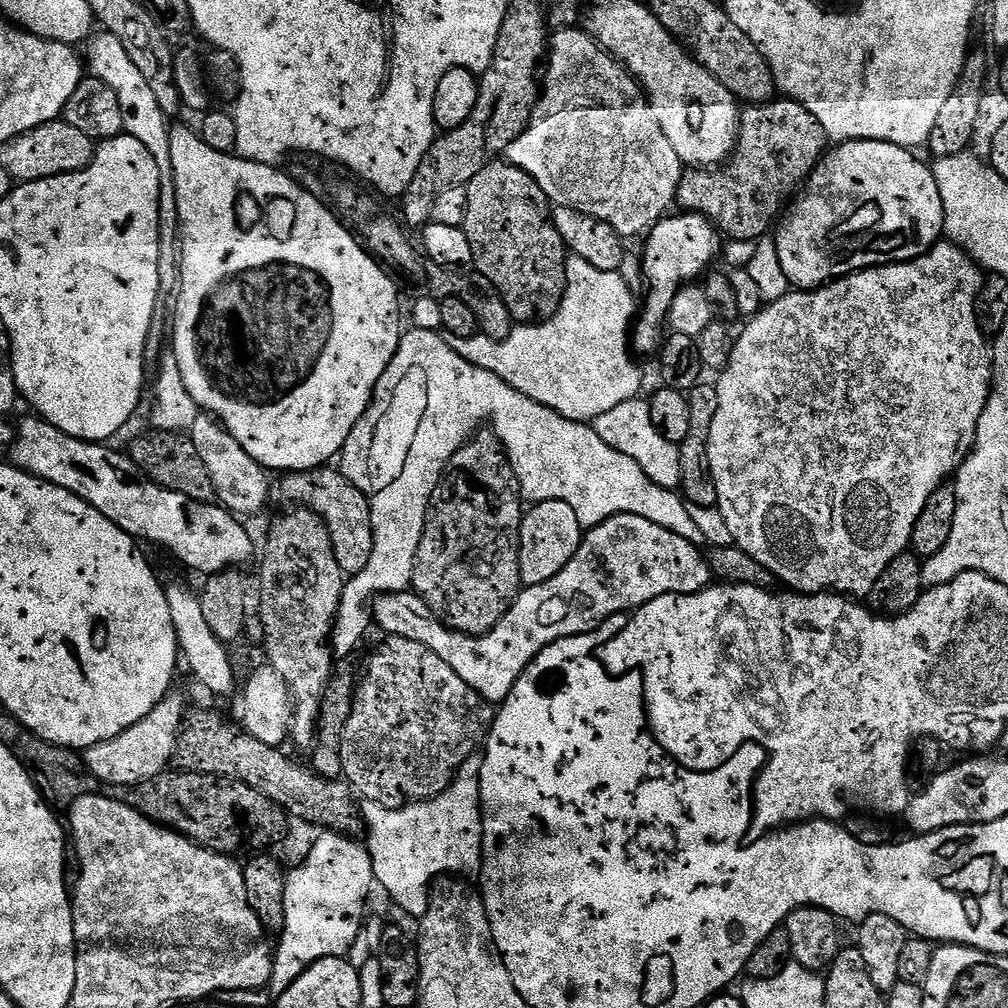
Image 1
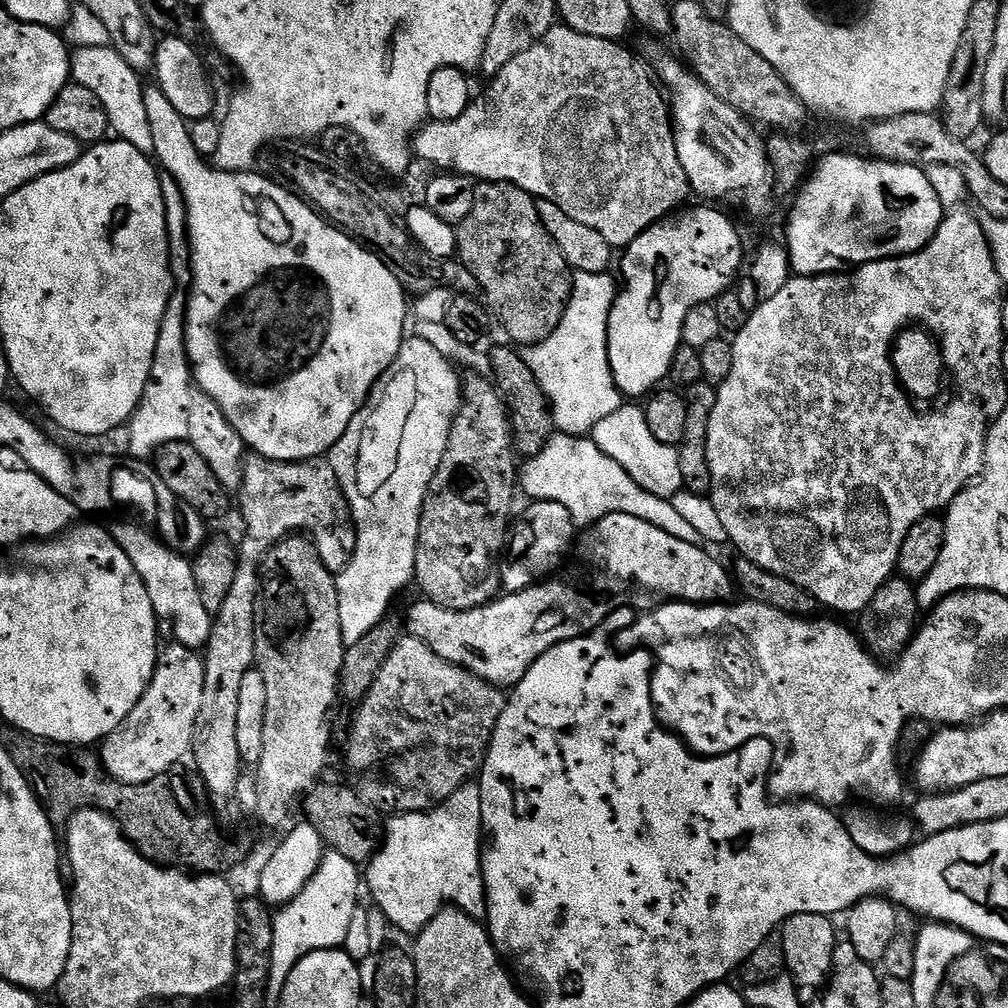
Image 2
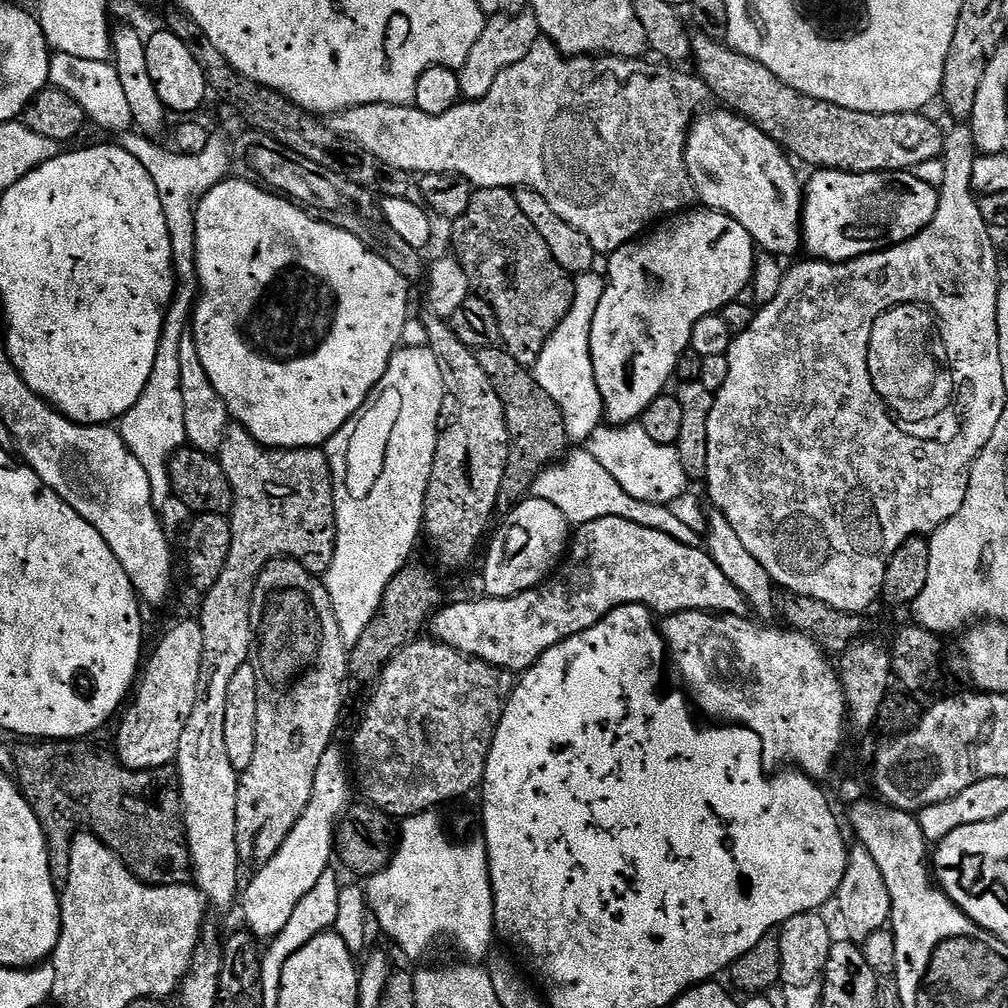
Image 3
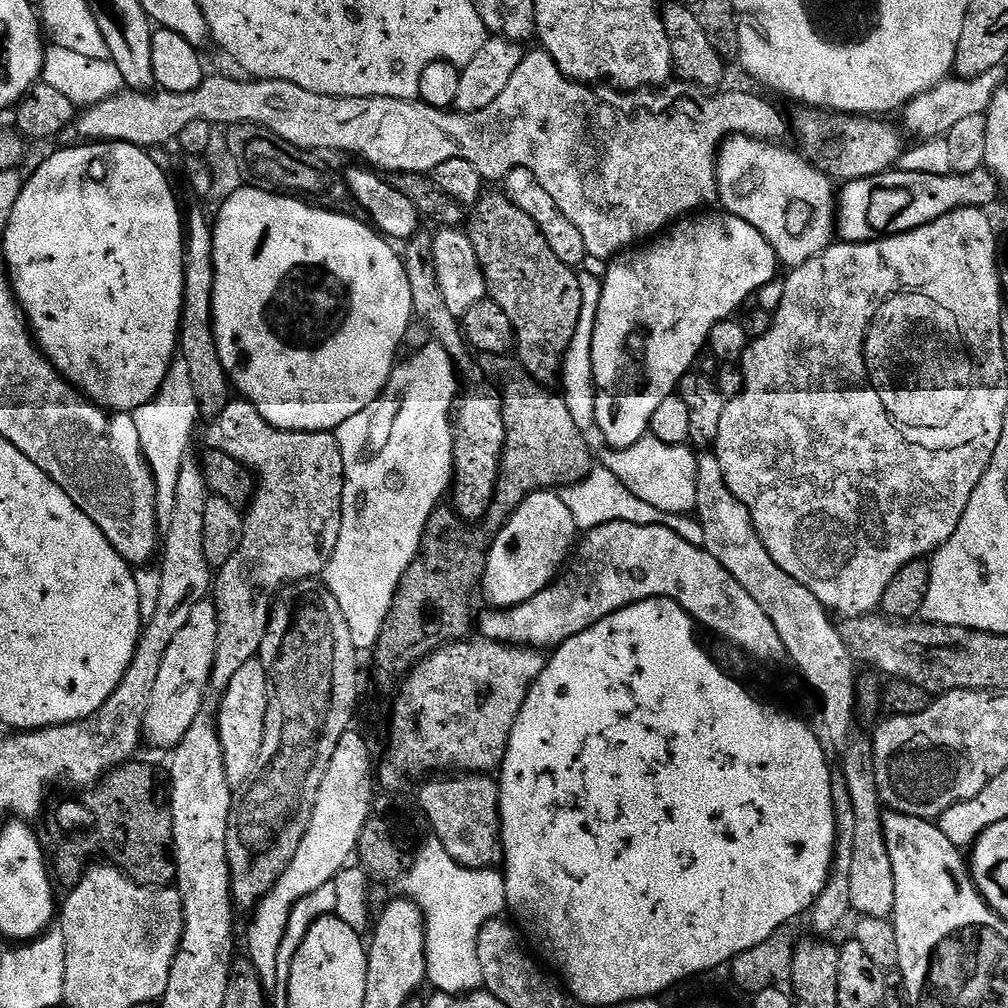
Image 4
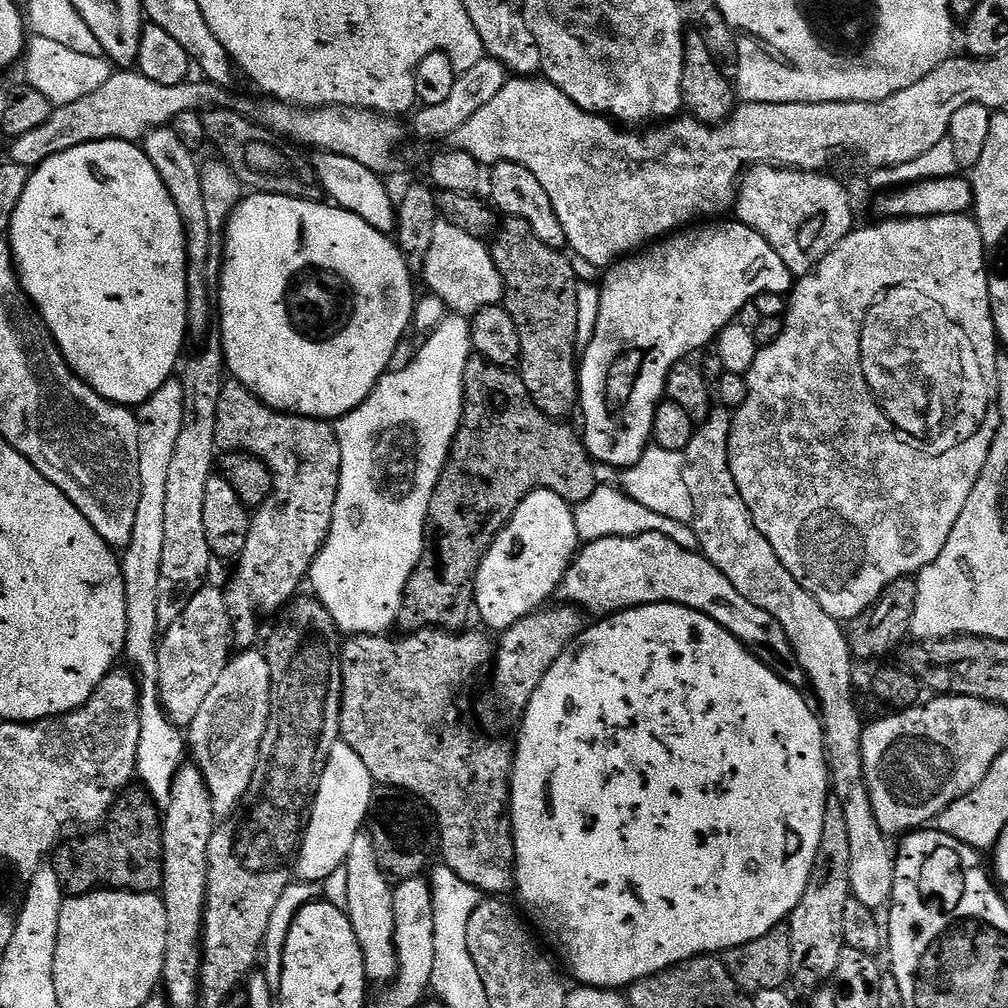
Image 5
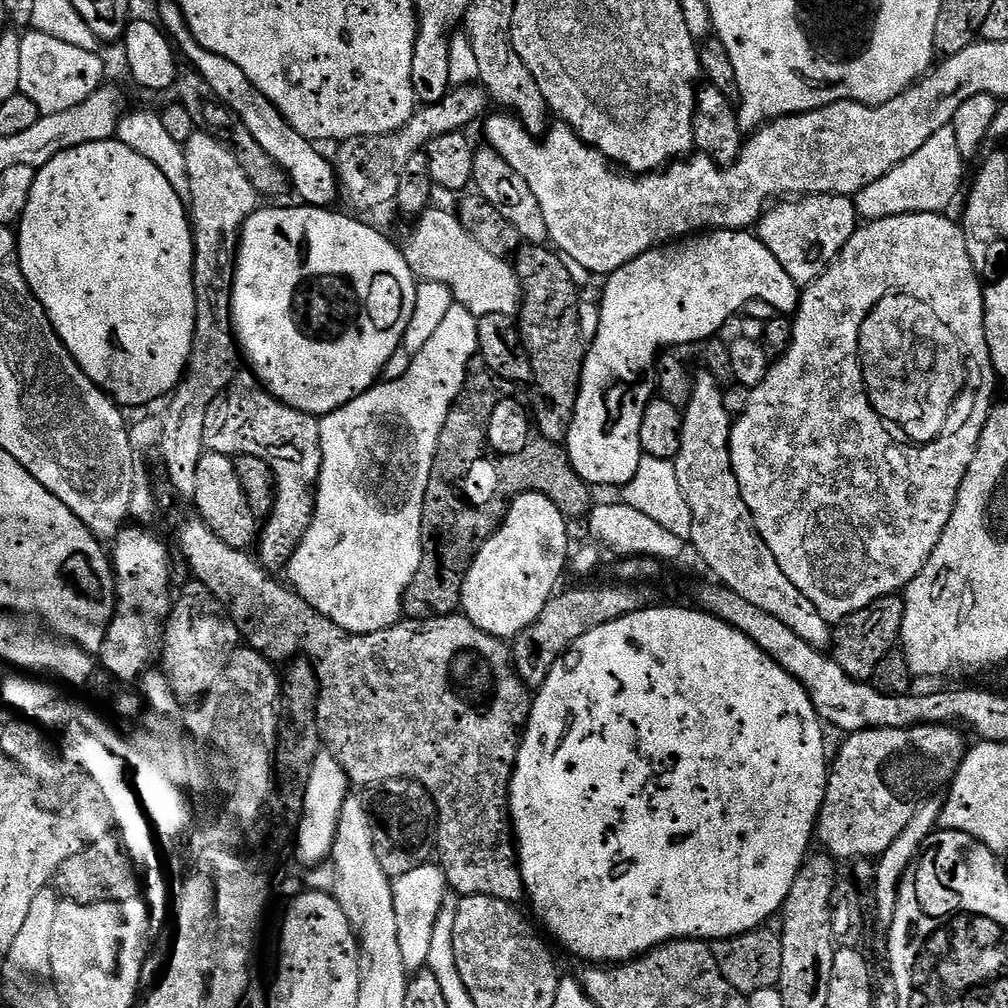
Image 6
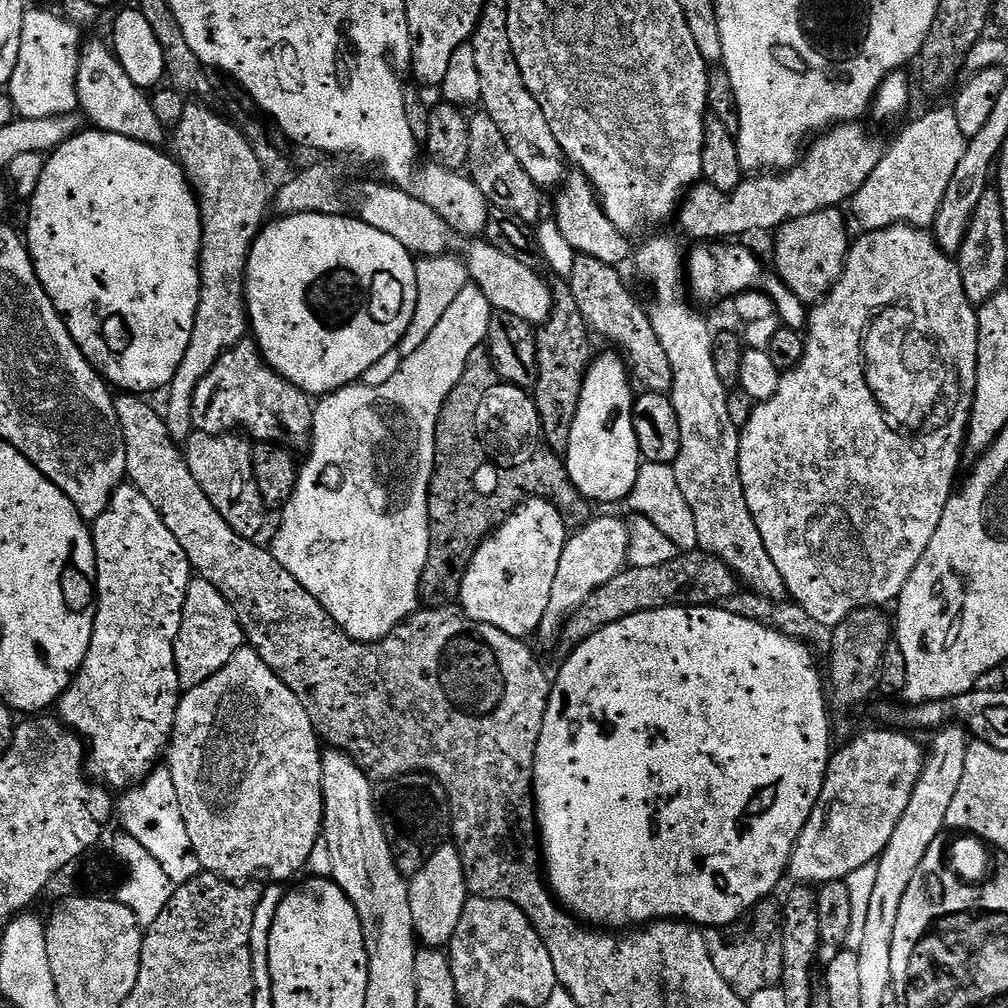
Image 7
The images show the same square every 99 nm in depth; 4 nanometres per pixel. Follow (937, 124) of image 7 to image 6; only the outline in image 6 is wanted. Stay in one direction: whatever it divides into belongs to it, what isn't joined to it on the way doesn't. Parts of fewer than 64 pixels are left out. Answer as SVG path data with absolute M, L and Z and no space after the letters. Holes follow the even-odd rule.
M951 126L938 130L917 152L910 154L890 174L882 174L878 182L870 182L866 190L854 197L857 217L865 221L881 220L891 216L905 216L915 212L943 213L960 192L964 180L966 157L958 150L958 137Z

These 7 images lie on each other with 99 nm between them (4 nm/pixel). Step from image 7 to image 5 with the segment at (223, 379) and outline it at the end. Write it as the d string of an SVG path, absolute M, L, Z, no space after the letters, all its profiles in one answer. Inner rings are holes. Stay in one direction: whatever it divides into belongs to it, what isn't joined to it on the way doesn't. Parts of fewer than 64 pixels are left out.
M233 379L225 383L218 398L216 447L257 456L272 473L272 492L268 495L268 501L255 509L251 517L252 525L246 538L246 546L235 561L236 573L224 592L232 619L232 639L235 647L248 650L260 636L260 616L267 612L276 612L280 607L283 609L301 591L300 583L309 579L314 558L324 548L330 534L334 502L338 494L342 454L336 429L329 421L315 420L309 416L293 416L290 412L276 412L263 404L249 388Z

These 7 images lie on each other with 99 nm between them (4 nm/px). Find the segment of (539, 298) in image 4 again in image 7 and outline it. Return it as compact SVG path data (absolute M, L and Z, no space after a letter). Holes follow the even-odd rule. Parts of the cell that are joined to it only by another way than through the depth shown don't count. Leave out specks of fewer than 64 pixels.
M556 283L560 284L551 285L554 297L552 313L544 324L539 325L536 333L538 368L534 399L545 442L552 447L553 452L564 454L568 451L570 428L574 426L574 418L578 414L584 379L594 359L594 351L592 352L594 336L588 323L582 318L582 310L578 310L578 302L574 302L571 283Z

